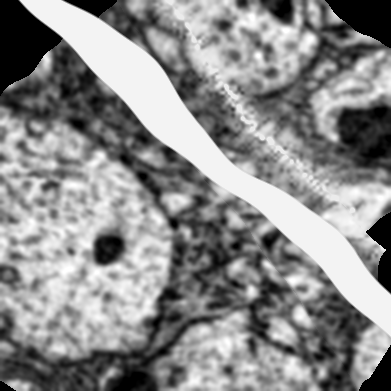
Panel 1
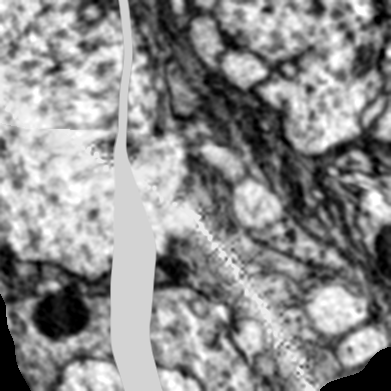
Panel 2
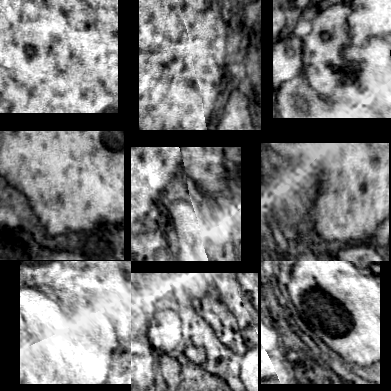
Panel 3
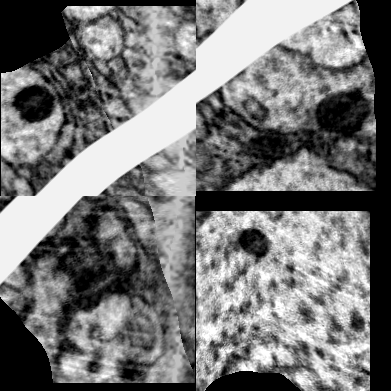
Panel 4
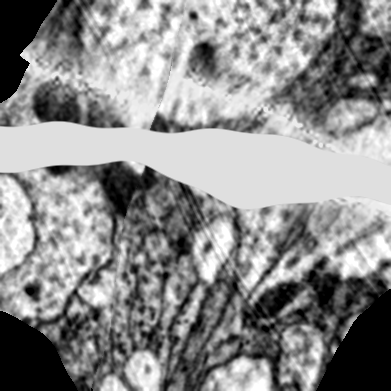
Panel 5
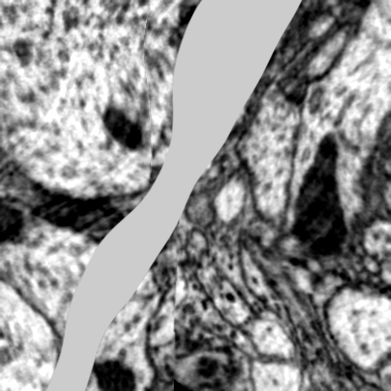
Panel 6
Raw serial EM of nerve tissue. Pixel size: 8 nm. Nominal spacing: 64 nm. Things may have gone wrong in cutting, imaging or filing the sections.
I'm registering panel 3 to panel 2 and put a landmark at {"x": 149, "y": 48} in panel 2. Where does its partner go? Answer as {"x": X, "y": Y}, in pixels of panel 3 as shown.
{"x": 225, "y": 66}

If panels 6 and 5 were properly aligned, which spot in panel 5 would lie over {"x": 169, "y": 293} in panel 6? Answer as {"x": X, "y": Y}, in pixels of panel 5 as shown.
{"x": 129, "y": 233}

